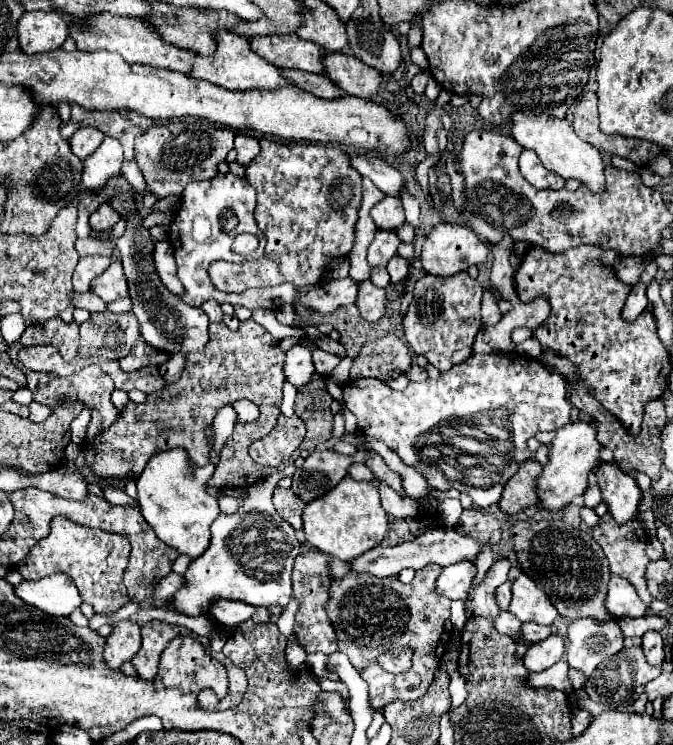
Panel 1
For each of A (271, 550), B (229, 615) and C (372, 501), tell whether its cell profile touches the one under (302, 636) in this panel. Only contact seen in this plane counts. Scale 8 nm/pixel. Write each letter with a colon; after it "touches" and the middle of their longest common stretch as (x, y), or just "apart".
A: touches (291, 573)
B: apart
C: touches (319, 550)

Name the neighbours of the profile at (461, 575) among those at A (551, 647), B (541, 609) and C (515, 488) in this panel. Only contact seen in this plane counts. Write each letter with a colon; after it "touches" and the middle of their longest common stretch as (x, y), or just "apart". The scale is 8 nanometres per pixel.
A: apart
B: apart
C: apart

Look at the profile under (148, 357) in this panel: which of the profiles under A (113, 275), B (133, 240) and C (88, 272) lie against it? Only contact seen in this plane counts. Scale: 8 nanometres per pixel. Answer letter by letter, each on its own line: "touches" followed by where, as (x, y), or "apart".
A: apart
B: touches (154, 346)
C: apart

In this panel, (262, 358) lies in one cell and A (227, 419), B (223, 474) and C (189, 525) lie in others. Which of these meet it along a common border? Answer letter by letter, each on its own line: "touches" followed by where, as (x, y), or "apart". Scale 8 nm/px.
A: touches (215, 414)
B: touches (269, 404)
C: touches (167, 450)

